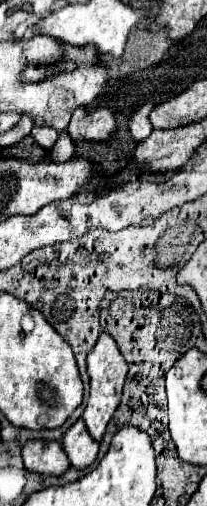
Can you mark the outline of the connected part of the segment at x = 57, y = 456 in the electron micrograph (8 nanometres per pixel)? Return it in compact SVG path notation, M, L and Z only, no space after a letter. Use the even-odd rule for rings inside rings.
M27 441L21 449L25 469L41 475L63 475L69 469L69 459L57 441Z

